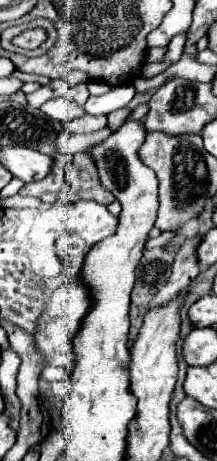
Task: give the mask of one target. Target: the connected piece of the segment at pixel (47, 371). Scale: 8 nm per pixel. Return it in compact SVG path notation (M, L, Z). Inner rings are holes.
M44 368L42 378L48 382L62 382L68 378L68 372L66 372L66 368Z

